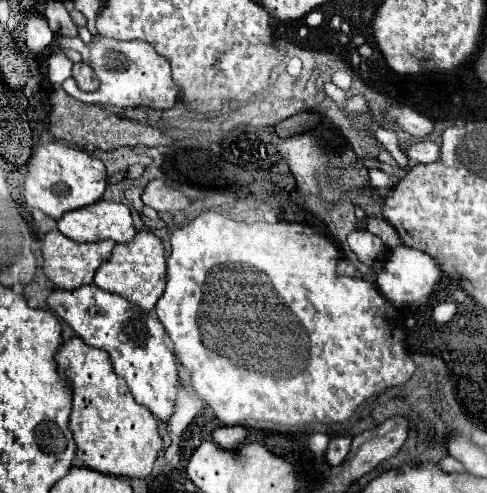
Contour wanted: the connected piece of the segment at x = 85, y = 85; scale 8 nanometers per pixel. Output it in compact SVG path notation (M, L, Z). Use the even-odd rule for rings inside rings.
M77 62L77 64L73 66L73 78L75 78L75 82L77 82L77 86L79 86L81 90L85 90L85 92L97 90L99 80L97 80L93 68L91 68L89 64L85 64L85 62Z

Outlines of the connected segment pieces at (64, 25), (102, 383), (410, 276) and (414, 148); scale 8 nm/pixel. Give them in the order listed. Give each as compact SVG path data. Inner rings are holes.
M49 2L45 16L47 16L49 28L51 28L57 36L77 36L77 26L75 26L75 22L71 20L69 12L65 10L63 2Z
M73 336L61 342L55 356L59 374L67 378L73 394L69 430L77 444L75 462L111 476L149 476L157 452L163 446L157 432L157 420L145 406L133 400L125 380L115 374L109 354L85 344L79 336Z
M399 244L397 248L393 248L393 250L389 252L385 270L377 274L377 288L379 288L381 294L385 294L387 300L391 300L395 306L399 306L399 304L409 304L409 302L411 302L411 304L423 304L423 302L427 302L429 294L433 292L439 276L441 276L441 268L439 268L439 264L437 264L429 254Z
M429 140L413 142L405 148L405 156L409 158L409 162L433 162L439 156L439 144Z

